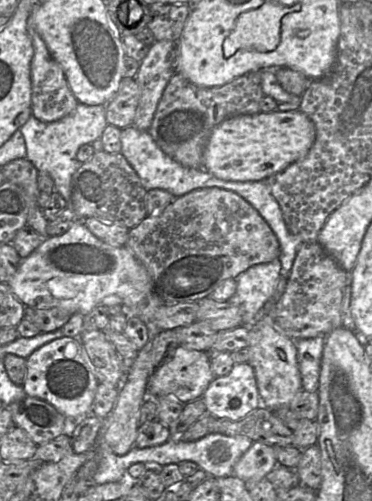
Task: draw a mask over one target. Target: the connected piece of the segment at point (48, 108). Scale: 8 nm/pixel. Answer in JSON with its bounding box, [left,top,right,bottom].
[28,18,78,122]

